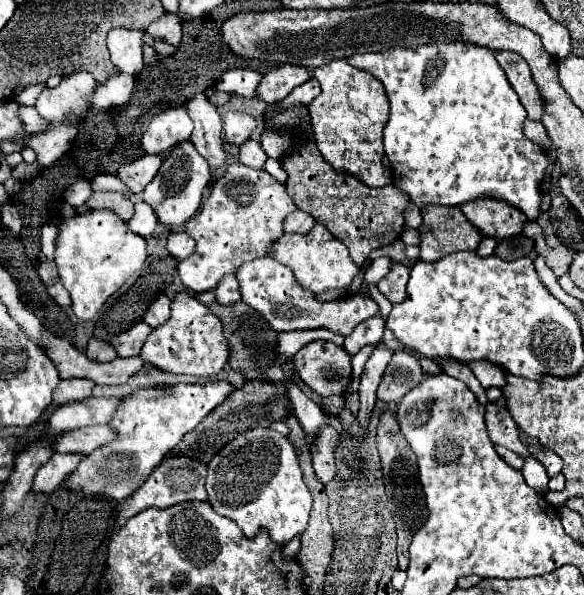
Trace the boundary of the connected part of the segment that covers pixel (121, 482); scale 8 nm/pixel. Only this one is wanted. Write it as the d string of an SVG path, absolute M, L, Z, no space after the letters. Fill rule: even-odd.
M223 379L193 385L147 387L127 395L109 421L109 427L115 431L113 443L105 443L105 447L81 459L79 467L65 481L65 487L83 497L109 497L113 501L131 497L147 481L153 469L177 447L183 435L193 431L231 391L233 385Z

